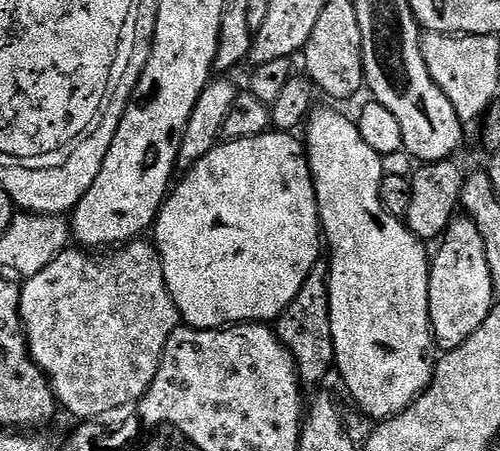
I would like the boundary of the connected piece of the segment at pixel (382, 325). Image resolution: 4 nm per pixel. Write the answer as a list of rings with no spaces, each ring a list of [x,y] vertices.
[[[313,109],[308,116],[306,123],[306,149],[308,151],[308,163],[312,168],[312,179],[316,189],[316,203],[320,213],[320,225],[323,237],[326,239],[326,246],[332,249],[330,257],[330,269],[328,272],[328,287],[330,288],[330,332],[334,340],[334,352],[336,360],[334,363],[335,373],[340,373],[340,378],[344,381],[346,389],[352,393],[354,401],[360,405],[360,410],[368,418],[383,420],[393,418],[395,414],[400,414],[411,402],[415,402],[417,396],[424,391],[432,382],[432,377],[436,374],[436,363],[438,361],[438,347],[436,340],[432,336],[432,325],[430,324],[430,300],[428,299],[428,271],[430,269],[430,250],[427,250],[425,243],[414,236],[414,232],[408,230],[407,225],[401,219],[390,216],[386,208],[382,208],[380,199],[380,185],[386,173],[384,167],[385,159],[366,140],[362,140],[362,132],[356,127],[355,121],[344,114],[339,114],[336,110]]]

